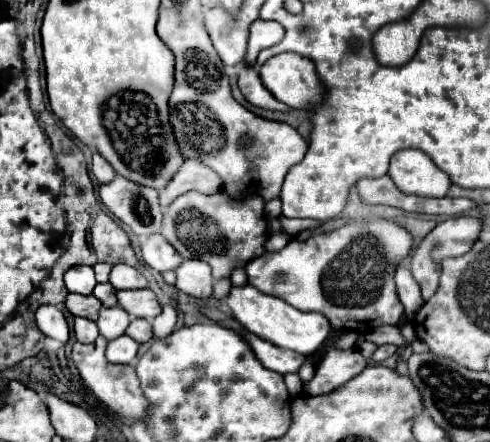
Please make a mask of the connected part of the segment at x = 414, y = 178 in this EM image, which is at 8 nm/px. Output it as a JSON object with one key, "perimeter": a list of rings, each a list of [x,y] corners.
{"perimeter":[[[419,149],[397,151],[391,159],[389,177],[407,195],[445,197],[451,179]]]}

